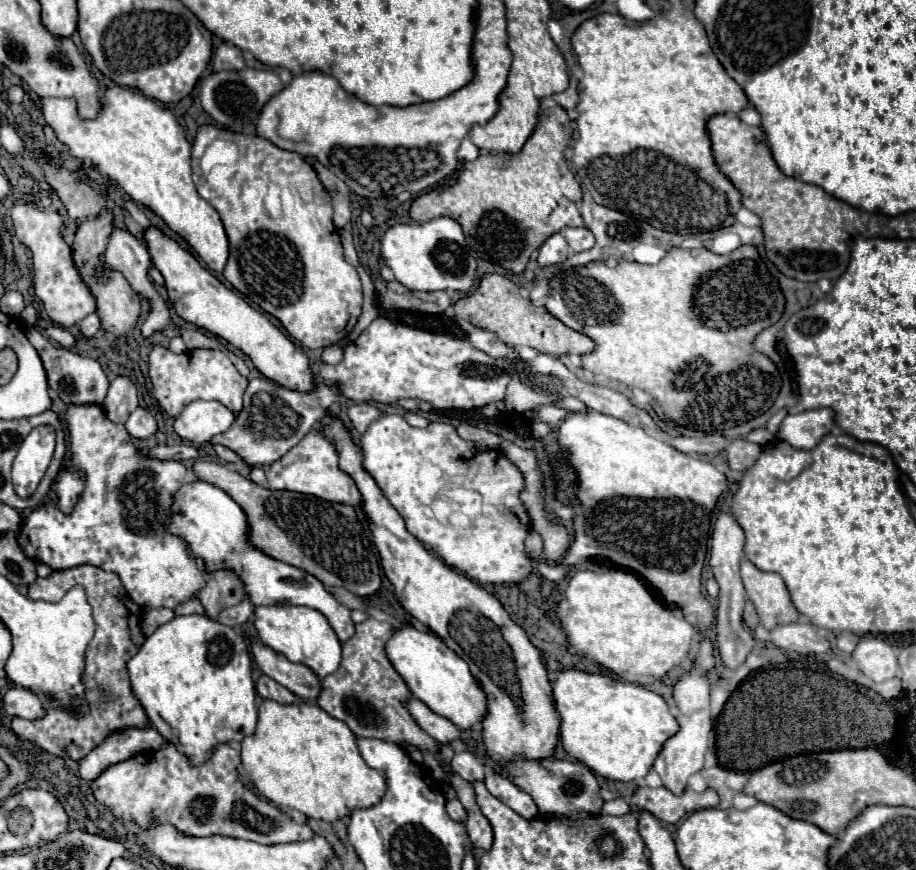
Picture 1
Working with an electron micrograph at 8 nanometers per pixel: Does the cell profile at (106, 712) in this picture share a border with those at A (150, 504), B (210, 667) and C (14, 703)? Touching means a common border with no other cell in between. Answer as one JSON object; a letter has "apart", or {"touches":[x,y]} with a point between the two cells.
{"A":{"touches":[107,571]},"B":{"touches":[129,680]},"C":{"touches":[33,719]}}

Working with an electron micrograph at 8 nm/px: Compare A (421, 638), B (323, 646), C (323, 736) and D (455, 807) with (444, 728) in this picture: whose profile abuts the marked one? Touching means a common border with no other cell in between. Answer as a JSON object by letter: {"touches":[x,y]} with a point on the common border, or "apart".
{"A":{"touches":[439,714]},"B":"apart","C":"apart","D":"apart"}

